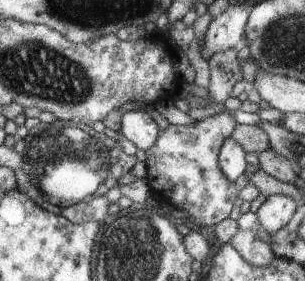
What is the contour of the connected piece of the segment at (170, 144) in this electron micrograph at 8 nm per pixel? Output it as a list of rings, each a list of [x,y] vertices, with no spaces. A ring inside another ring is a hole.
[[[230,113],[211,115],[202,120],[197,120],[190,125],[169,124],[168,127],[158,133],[154,144],[146,149],[145,167],[147,175],[145,181],[150,189],[152,204],[172,205],[189,214],[187,224],[190,226],[216,226],[220,221],[229,221],[229,215],[233,211],[233,203],[238,197],[238,189],[235,182],[232,182],[220,168],[218,153],[222,143],[233,133],[237,122],[230,116]]]

